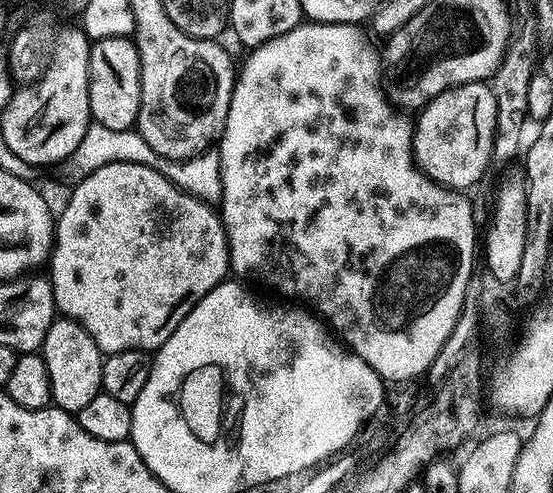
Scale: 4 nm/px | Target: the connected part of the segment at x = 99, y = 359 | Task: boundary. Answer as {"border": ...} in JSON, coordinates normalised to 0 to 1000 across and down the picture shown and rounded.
{"border":[[[108,641],[94,651],[78,690],[74,722],[89,757],[89,785],[98,828],[139,842],[186,787],[183,753],[190,718],[179,710],[172,690],[154,671],[150,659]]]}

